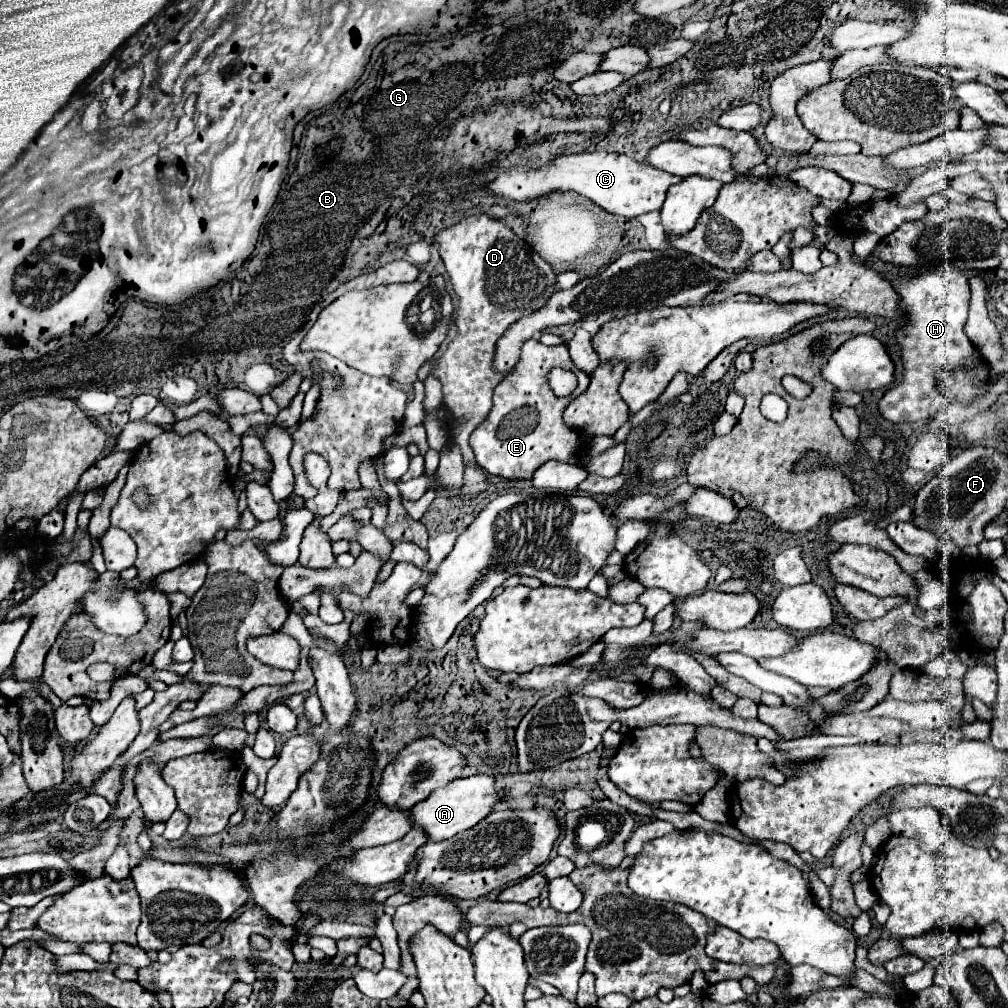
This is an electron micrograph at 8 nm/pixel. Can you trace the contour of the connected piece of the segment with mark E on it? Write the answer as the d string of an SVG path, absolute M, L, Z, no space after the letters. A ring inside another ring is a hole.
M536 337L528 339L522 345L520 361L514 373L494 389L494 405L486 423L480 425L480 429L476 429L476 433L472 433L470 437L476 461L492 475L520 479L532 479L536 469L550 459L578 465L578 459L584 453L584 445L580 445L578 431L562 421L562 415L566 405L588 389L588 383L590 375L586 375L572 363L566 345L548 347L542 345ZM552 367L566 367L578 377L578 387L572 395L556 397L552 393L546 381L546 373Z

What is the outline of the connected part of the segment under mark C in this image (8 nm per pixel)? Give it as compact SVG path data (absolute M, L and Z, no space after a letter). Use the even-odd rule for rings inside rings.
M580 153L580 155L560 155L554 161L550 161L542 169L526 169L526 167L512 167L508 171L500 169L500 177L488 185L488 189L496 195L510 197L516 201L524 199L536 199L540 195L546 195L550 191L576 191L608 213L622 215L622 217L638 217L642 213L660 211L666 191L670 185L680 183L682 177L670 175L666 171L654 169L652 165L638 163L626 155L618 153Z

